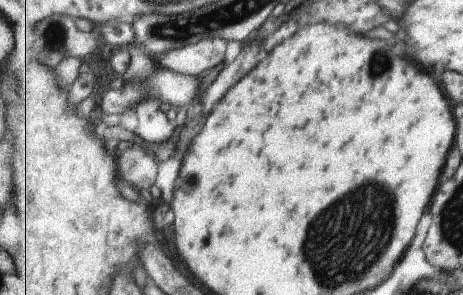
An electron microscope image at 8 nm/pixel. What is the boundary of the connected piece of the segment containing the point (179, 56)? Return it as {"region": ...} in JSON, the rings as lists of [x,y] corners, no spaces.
{"region":[[[211,38],[198,44],[175,48],[153,59],[157,65],[174,72],[190,76],[201,75],[203,71],[228,61],[228,43],[223,38]]]}

